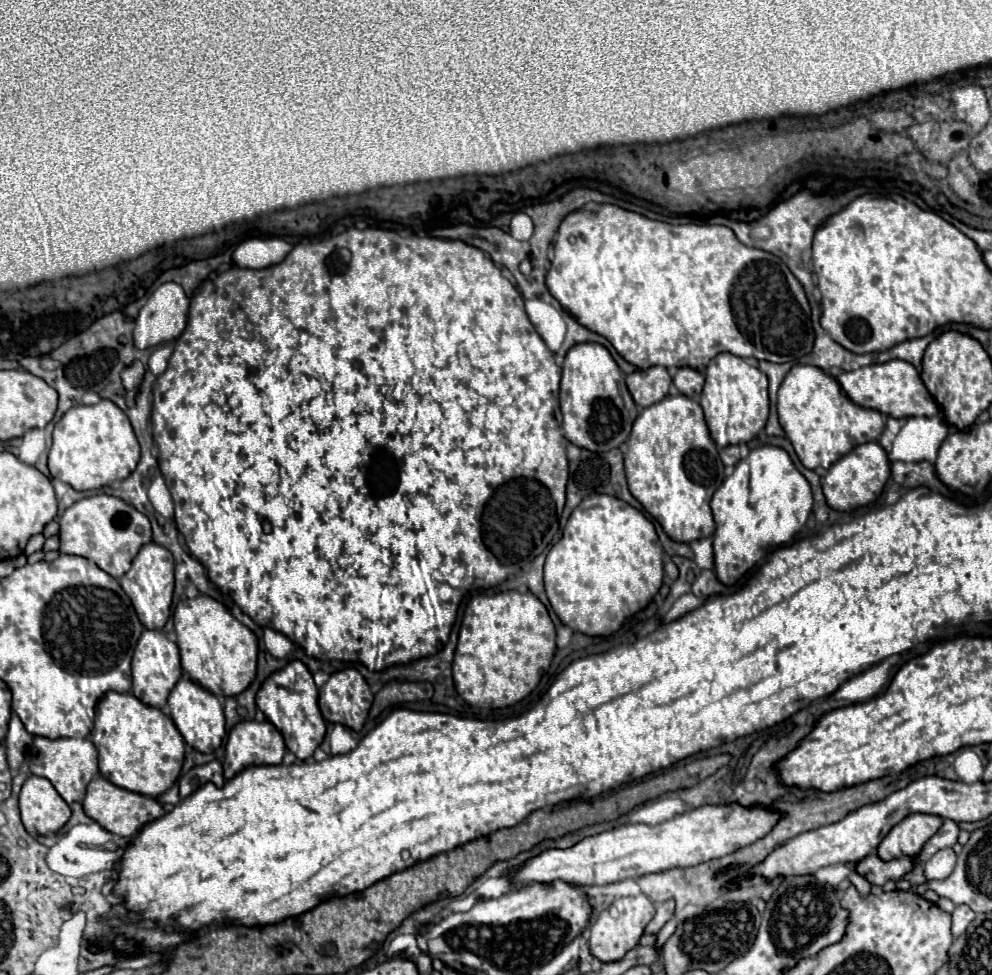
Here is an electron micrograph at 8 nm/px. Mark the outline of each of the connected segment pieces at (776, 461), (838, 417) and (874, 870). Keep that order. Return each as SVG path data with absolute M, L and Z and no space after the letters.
M760 446L734 466L732 476L716 490L710 506L716 520L714 570L724 586L734 586L766 558L772 546L790 542L802 530L812 510L812 492L782 448Z
M794 366L788 372L778 390L778 416L800 462L808 470L816 470L818 466L828 470L844 452L856 448L856 444L878 440L886 426L880 412L856 406L844 396L832 376L814 366Z
M870 854L856 864L856 872L864 876L870 884L884 886L888 880L900 880L906 872L910 872L912 860L914 858L900 858L900 860L884 862L876 854Z

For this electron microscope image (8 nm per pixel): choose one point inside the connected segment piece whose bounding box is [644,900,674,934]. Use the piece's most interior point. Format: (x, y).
(666, 909)

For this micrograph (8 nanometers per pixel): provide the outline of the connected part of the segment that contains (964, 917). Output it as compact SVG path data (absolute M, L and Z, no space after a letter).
M956 906L956 910L952 912L952 936L960 936L974 920L974 916L976 914L968 906Z

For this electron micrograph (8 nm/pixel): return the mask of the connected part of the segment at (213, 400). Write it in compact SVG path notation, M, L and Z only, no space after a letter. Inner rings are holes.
M368 227L366 230L350 228L342 232L336 238L316 238L312 241L299 243L294 250L284 258L284 262L264 268L264 270L242 270L242 268L230 268L224 274L218 274L216 280L206 280L190 304L190 318L188 326L182 332L182 336L176 340L174 354L168 362L168 368L164 374L158 376L154 384L154 408L152 408L152 424L154 424L154 442L158 446L158 464L162 470L162 476L166 480L166 486L170 488L170 494L174 498L176 506L176 526L178 532L184 536L192 556L196 556L208 570L208 578L222 588L224 594L230 594L230 598L242 608L244 614L248 614L258 626L272 628L286 638L290 638L294 644L302 646L304 652L312 658L330 658L330 660L342 660L342 662L360 662L368 670L382 672L394 664L410 664L420 658L434 656L438 648L442 648L448 642L452 624L456 620L460 604L478 590L494 588L502 584L506 578L514 576L522 562L530 562L534 556L542 554L554 534L558 532L558 520L564 510L566 502L566 482L568 482L568 460L566 460L566 438L562 436L560 424L562 415L558 403L560 390L560 376L562 370L554 362L554 354L548 350L544 340L536 334L532 328L526 312L524 312L524 300L520 292L502 276L500 268L494 266L494 262L478 248L464 244L462 240L441 239L436 237L411 234L404 237L397 231L384 230ZM340 248L350 250L350 260L342 262L338 256ZM264 486L272 486L272 494L264 494ZM336 568L342 568L348 572L348 576L334 576L338 574Z

